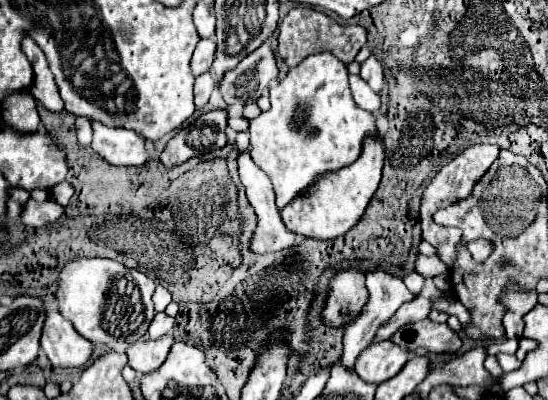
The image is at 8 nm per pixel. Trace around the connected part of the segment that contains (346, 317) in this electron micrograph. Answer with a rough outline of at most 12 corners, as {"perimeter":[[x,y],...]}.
{"perimeter":[[340,272],[330,286],[322,318],[348,326],[368,290],[364,274]]}

